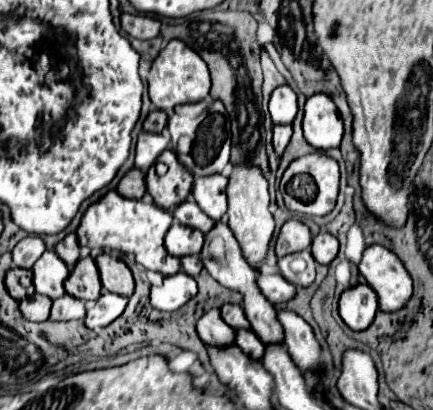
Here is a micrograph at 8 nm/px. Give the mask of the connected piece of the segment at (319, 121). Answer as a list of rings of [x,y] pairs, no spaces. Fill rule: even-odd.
[[[312,95],[306,101],[304,109],[304,137],[306,141],[320,151],[328,151],[332,147],[340,147],[344,135],[342,117],[328,95]]]

